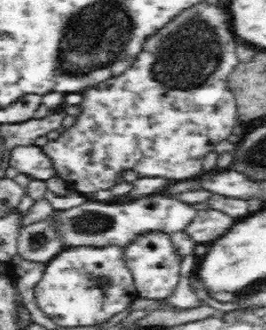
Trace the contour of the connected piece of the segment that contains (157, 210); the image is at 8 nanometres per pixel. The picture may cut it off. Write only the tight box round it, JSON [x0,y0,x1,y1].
[61,192,200,246]

